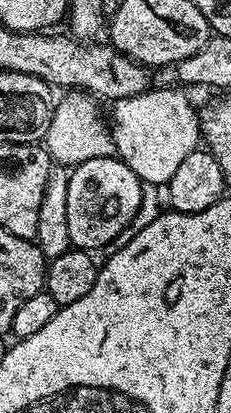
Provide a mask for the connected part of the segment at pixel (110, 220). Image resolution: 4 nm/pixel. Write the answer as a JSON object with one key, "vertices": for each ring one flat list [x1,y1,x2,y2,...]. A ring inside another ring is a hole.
{"vertices":[[117,157,86,158,69,172,68,237,75,248,94,253,97,247,108,246,137,217,144,184]]}

